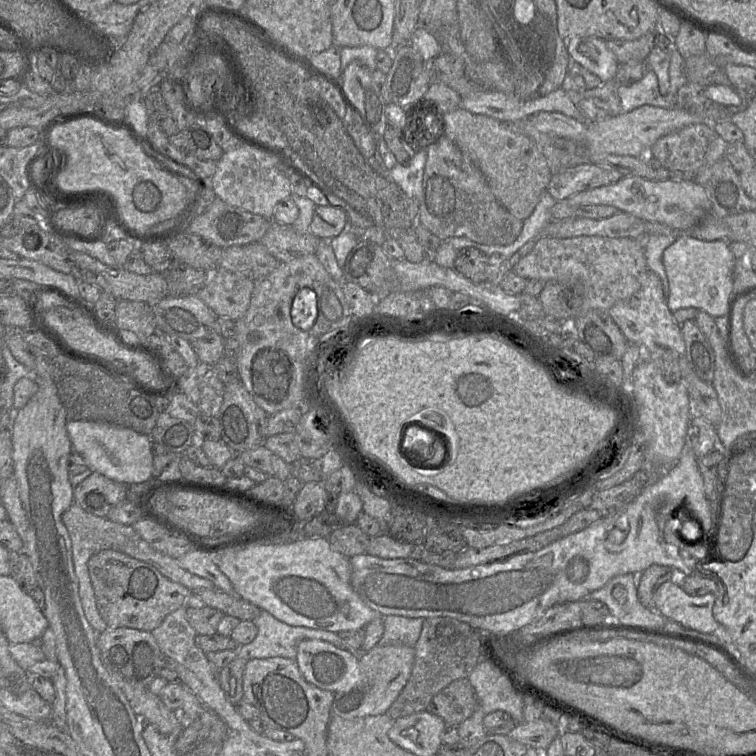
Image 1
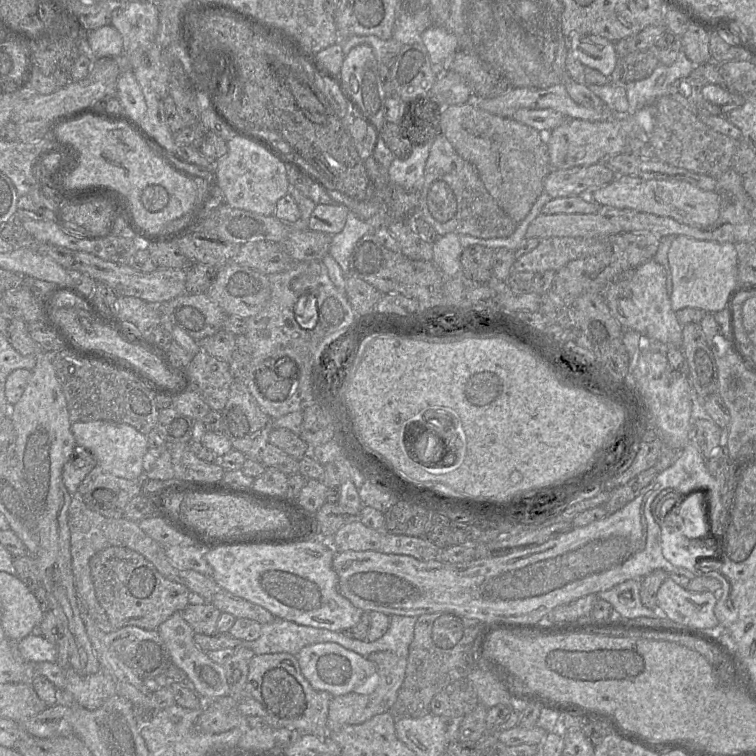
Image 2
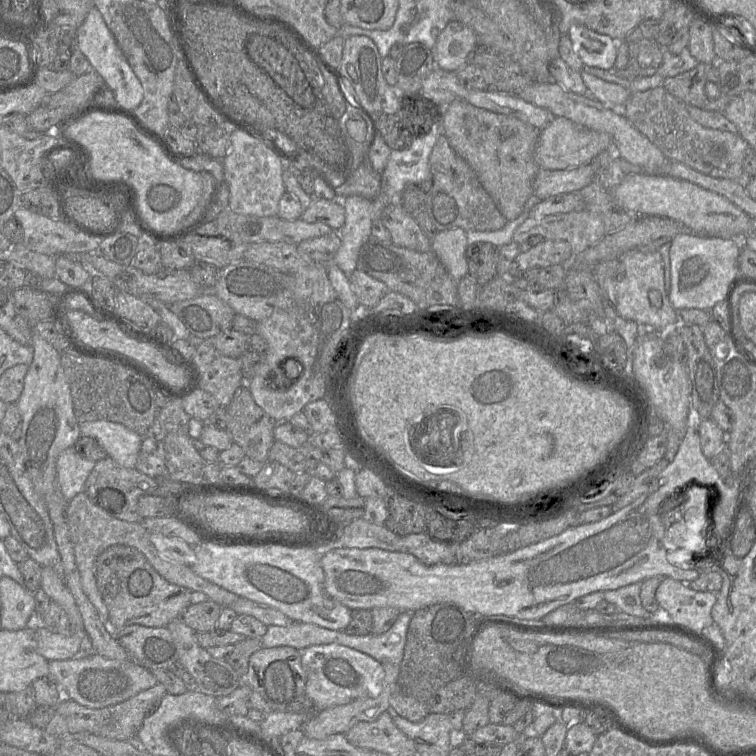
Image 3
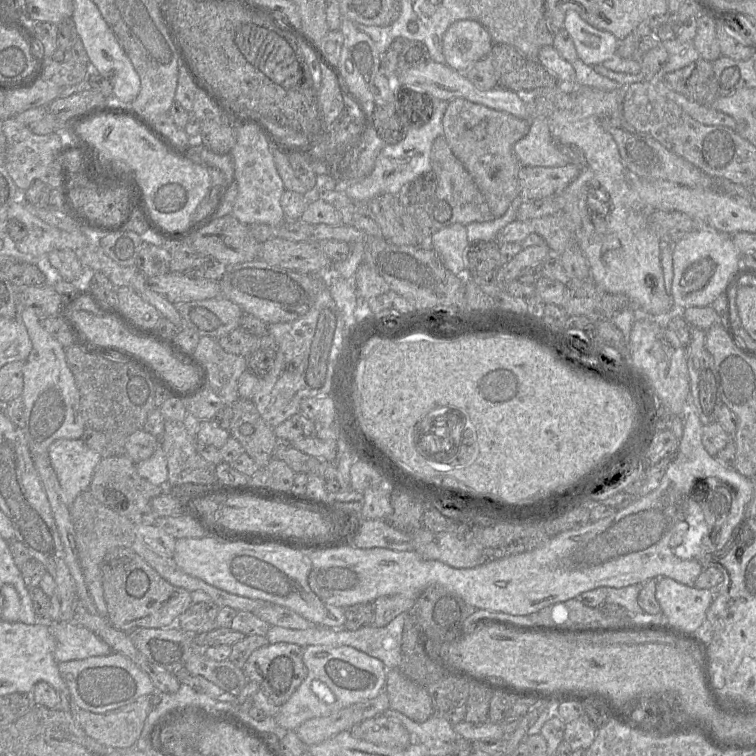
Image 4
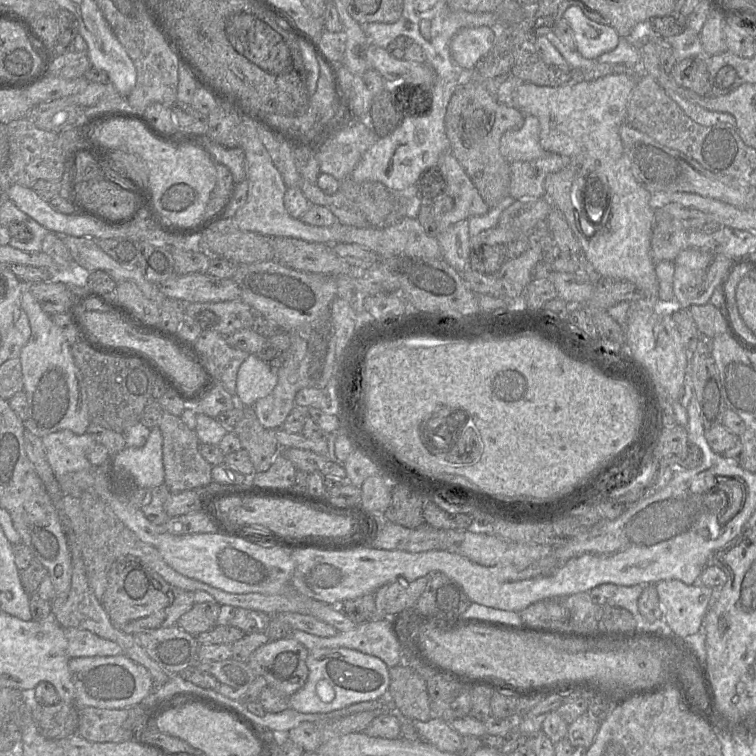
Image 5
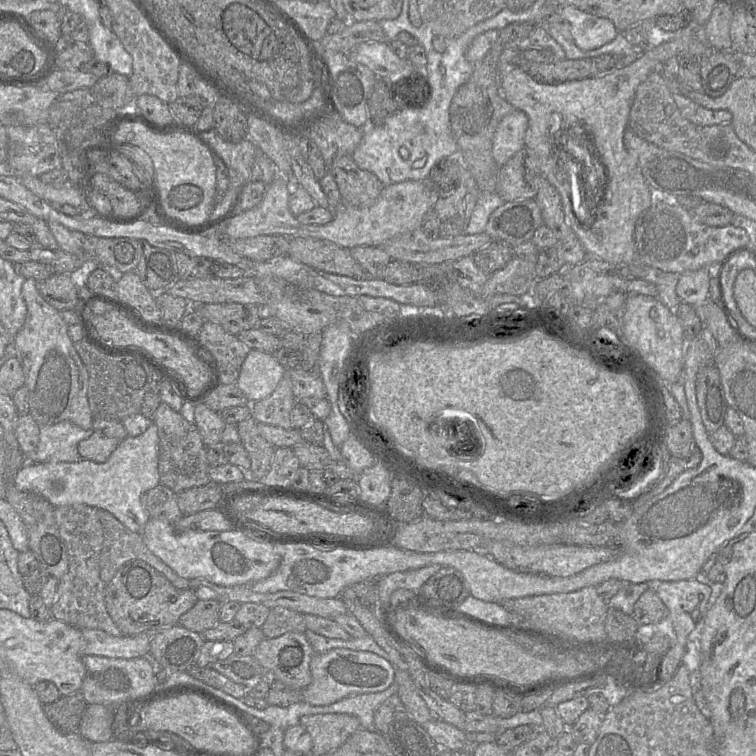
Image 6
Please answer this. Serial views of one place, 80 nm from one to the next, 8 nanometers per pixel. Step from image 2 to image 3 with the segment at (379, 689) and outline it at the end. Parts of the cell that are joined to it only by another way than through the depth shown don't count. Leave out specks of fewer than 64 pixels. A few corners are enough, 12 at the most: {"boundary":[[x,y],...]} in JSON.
{"boundary":[[382,664],[377,697],[357,698],[315,713],[301,727],[322,740],[390,711],[400,665]]}

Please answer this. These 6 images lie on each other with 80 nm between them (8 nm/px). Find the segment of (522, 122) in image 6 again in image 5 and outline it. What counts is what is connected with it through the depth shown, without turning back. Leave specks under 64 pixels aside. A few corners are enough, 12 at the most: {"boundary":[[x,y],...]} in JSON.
{"boundary":[[525,114],[517,130],[500,140],[509,162],[531,161],[547,152],[537,117]]}

